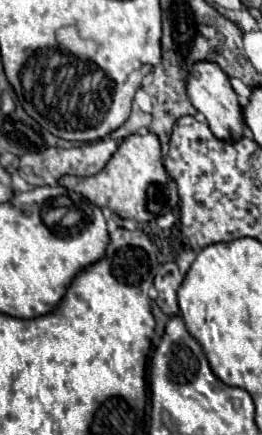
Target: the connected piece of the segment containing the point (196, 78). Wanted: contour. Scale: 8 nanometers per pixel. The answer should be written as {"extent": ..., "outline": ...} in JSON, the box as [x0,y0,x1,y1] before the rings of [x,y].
{"extent":[187,61,243,139],"outline":[[[199,61],[199,63],[191,65],[191,71],[187,75],[187,95],[193,103],[193,107],[205,115],[207,125],[211,127],[211,131],[217,139],[241,139],[243,137],[241,105],[237,103],[237,95],[231,89],[229,77],[221,71],[221,67],[217,63]]]}

